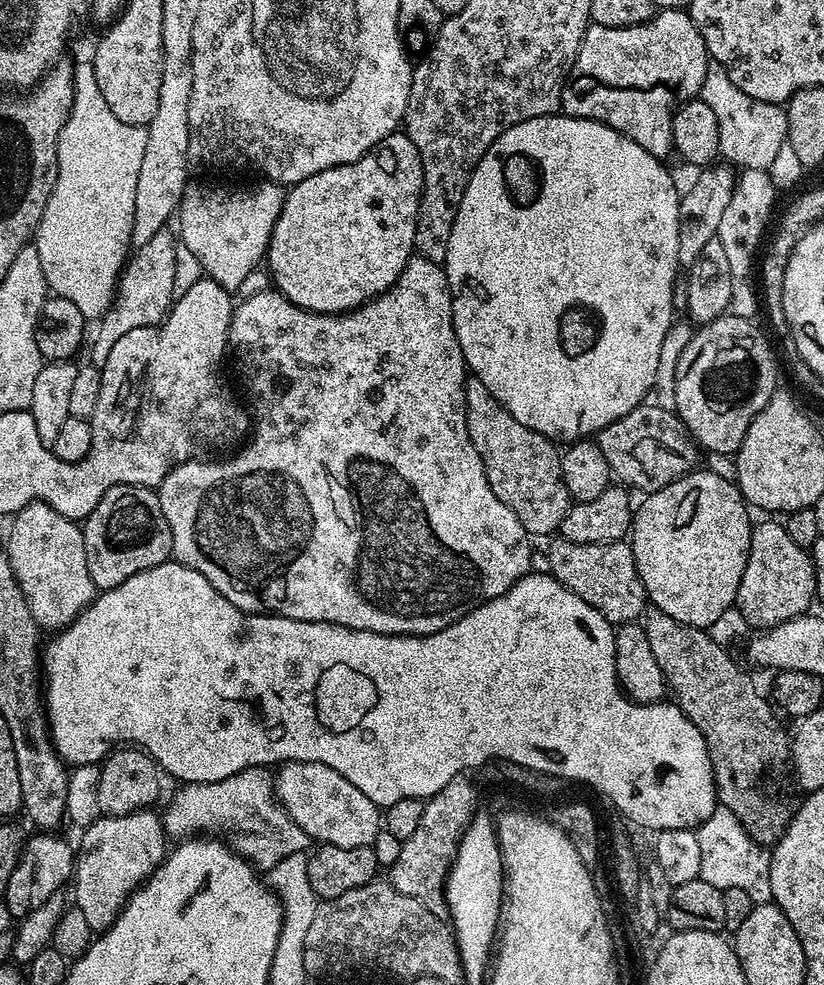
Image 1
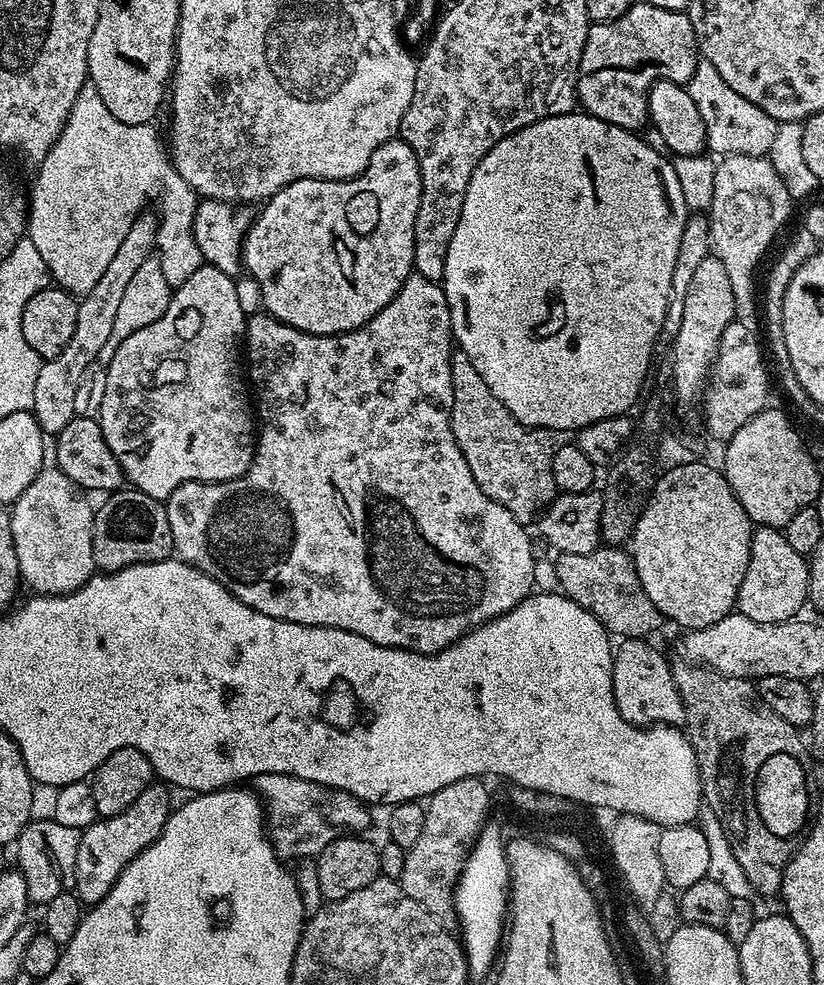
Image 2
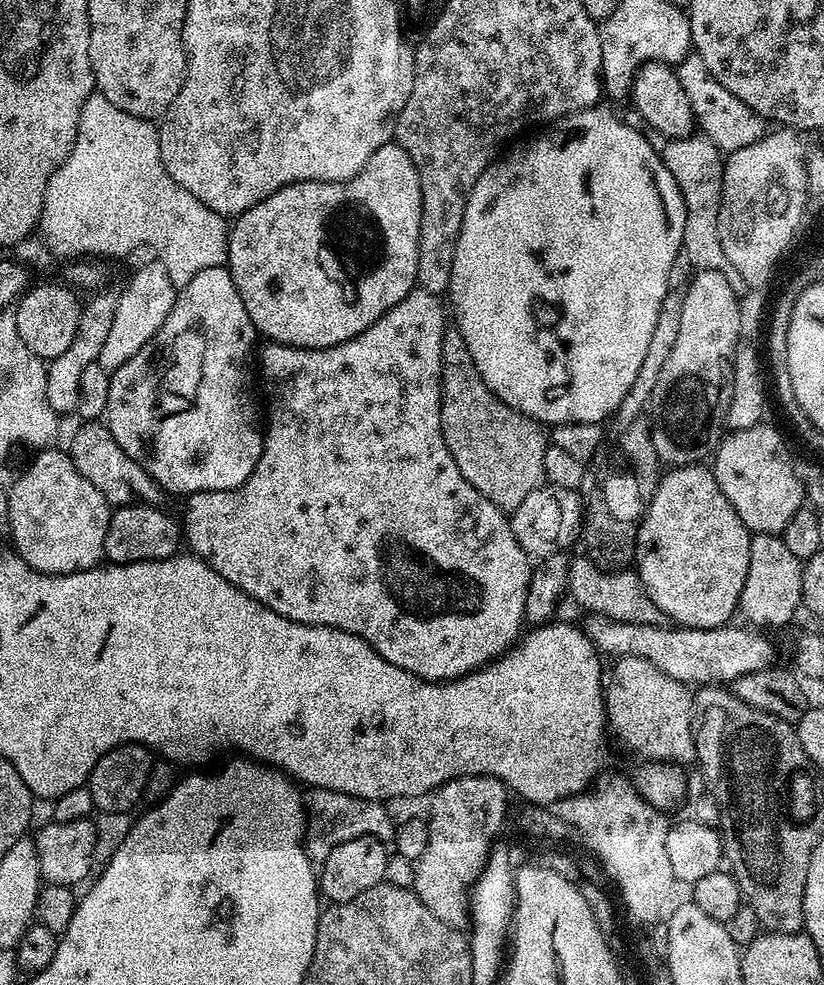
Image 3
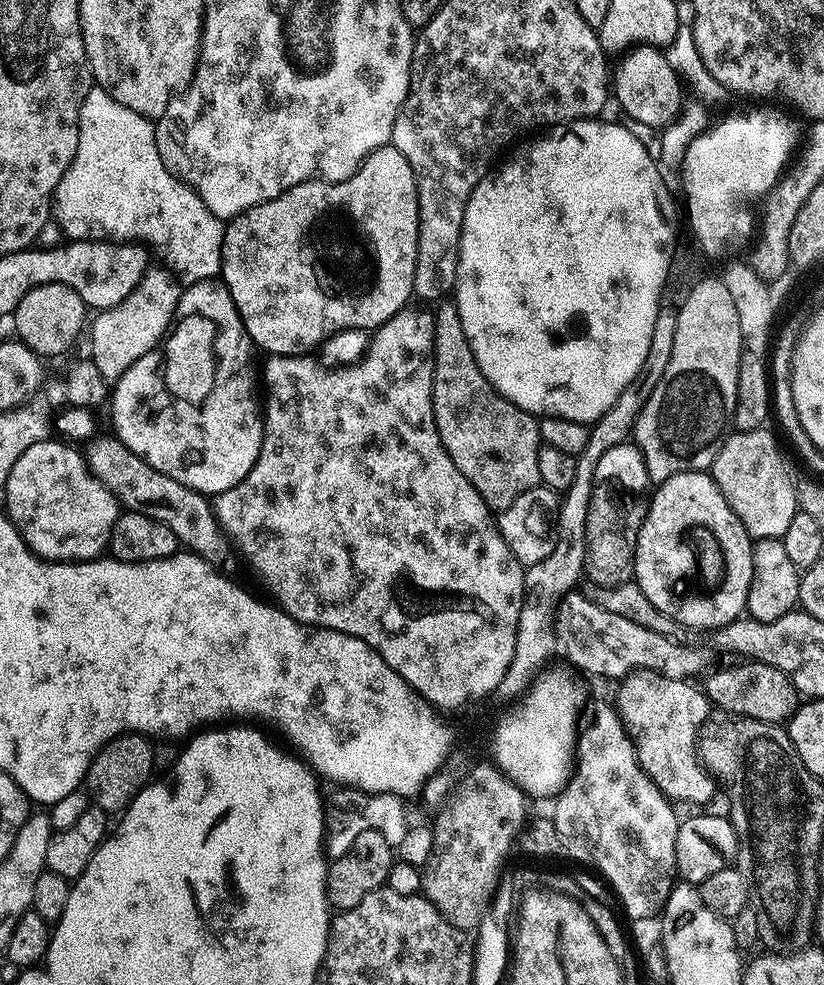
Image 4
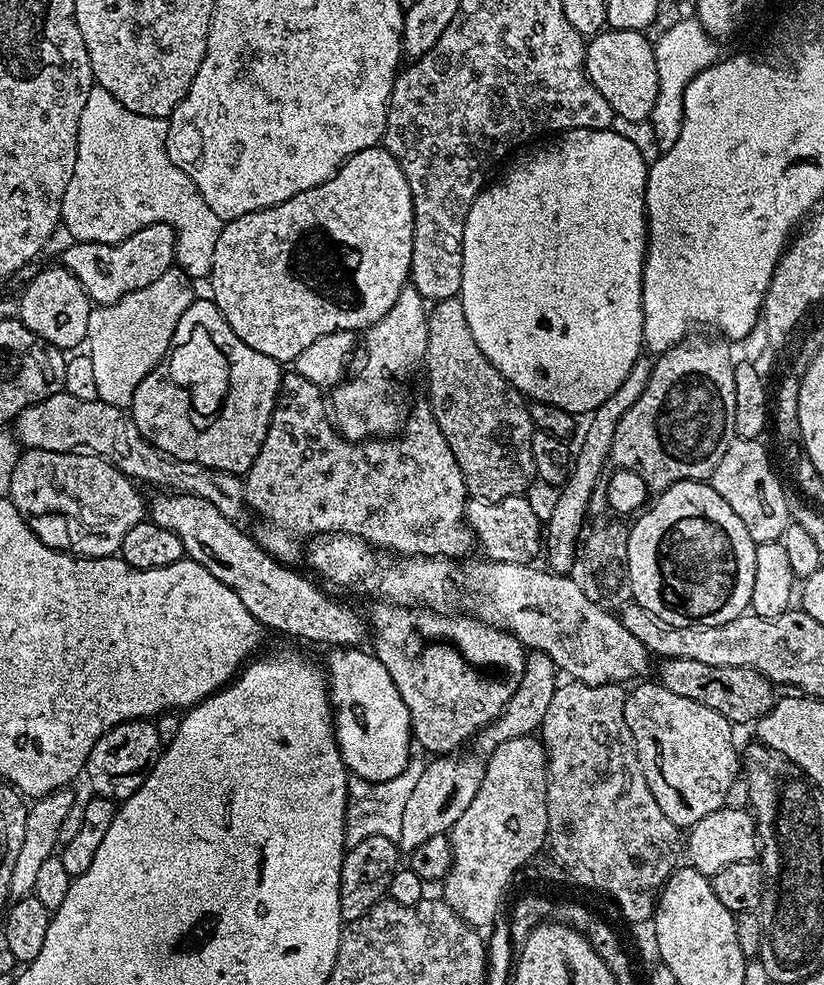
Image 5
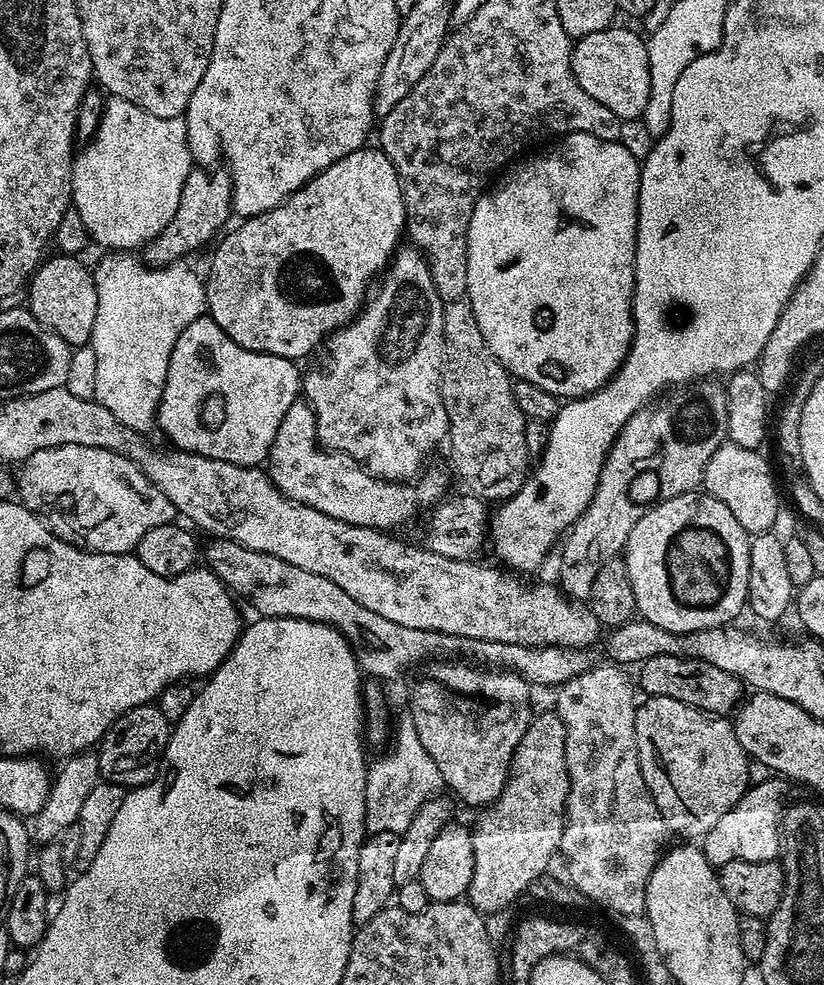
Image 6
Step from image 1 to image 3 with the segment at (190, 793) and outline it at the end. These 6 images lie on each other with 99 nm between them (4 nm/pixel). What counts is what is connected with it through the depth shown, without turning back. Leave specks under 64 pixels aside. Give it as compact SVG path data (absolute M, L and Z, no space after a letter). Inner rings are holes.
M314 788L306 796L306 819L304 821L304 853L313 862L322 862L334 846L350 842L350 838L375 836L385 842L393 839L394 821L385 805L379 800L363 800L350 794L342 794L325 788Z

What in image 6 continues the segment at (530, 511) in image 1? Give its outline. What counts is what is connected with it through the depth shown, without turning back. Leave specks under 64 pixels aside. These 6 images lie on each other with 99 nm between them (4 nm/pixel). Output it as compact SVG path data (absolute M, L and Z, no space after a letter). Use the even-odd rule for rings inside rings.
M468 299L450 300L442 314L444 366L440 373L442 406L448 419L446 449L456 476L467 491L485 502L503 502L523 486L530 475L526 450L526 417L514 402L513 377L490 354Z

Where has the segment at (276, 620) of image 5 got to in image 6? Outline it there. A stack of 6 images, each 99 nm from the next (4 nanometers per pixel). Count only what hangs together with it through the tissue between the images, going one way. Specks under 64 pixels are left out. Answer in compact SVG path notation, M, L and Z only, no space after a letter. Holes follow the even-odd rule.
M216 538L211 543L208 548L209 562L206 564L208 571L214 573L241 601L249 600L260 616L313 620L337 628L355 652L361 673L368 675L369 672L380 680L392 680L423 660L435 661L436 652L441 652L444 658L463 657L476 666L513 672L532 686L562 685L570 678L588 671L594 664L593 653L587 648L527 648L510 642L486 642L445 632L398 626L398 622L390 622L390 618L382 618L382 614L374 614L374 610L366 610L366 606L354 602L354 598L350 598L342 586L330 582L330 578L322 578L322 574L310 574L310 570L290 566L290 562L282 562L282 558L250 550L232 540Z

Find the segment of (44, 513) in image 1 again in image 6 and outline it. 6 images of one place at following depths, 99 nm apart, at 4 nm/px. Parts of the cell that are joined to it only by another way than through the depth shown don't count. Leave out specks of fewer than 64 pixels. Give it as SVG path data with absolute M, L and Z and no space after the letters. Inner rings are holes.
M54 446L30 454L19 468L19 503L37 514L48 512L46 523L52 533L86 552L131 553L146 530L173 523L177 515L170 498L117 452L94 446Z

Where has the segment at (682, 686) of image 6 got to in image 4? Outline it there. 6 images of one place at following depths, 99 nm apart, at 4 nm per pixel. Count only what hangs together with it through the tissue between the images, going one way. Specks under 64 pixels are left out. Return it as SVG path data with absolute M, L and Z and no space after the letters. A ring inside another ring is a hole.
M757 660L736 663L740 664L720 668L717 672L709 671L703 677L705 680L704 684L702 683L702 691L719 711L736 718L761 720L778 725L783 725L796 713L802 703L802 697L794 682L790 682L790 678L782 674L782 670L774 670L774 666Z

